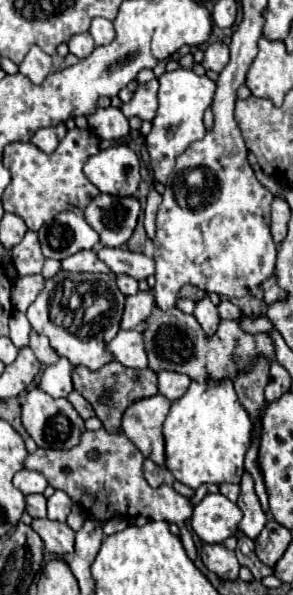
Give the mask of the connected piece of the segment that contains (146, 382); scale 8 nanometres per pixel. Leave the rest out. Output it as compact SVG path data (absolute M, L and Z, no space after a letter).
M112 361L104 367L100 367L98 371L90 371L82 365L74 367L72 371L72 383L74 383L74 391L78 391L94 409L96 417L102 421L102 427L108 433L118 433L120 425L122 425L122 415L126 413L126 409L140 399L152 397L158 393L158 377L152 369L130 369L120 365L118 361Z

